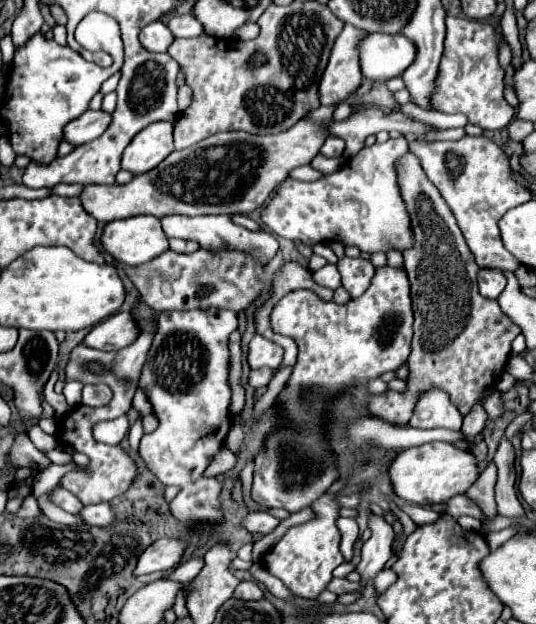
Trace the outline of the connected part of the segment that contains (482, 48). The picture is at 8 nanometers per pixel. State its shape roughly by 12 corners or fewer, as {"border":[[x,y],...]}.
{"border":[[449,16],[433,108],[483,130],[515,116],[499,34]]}

